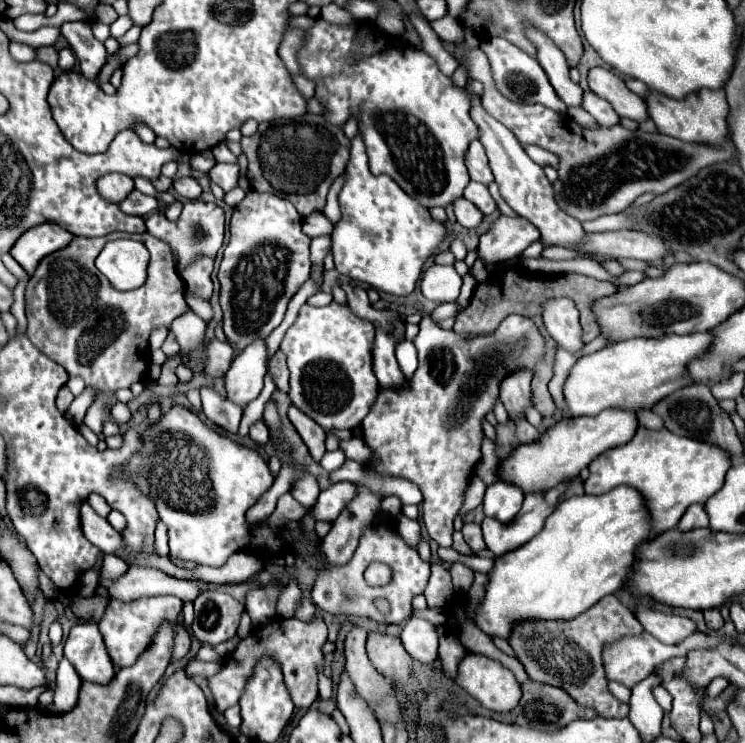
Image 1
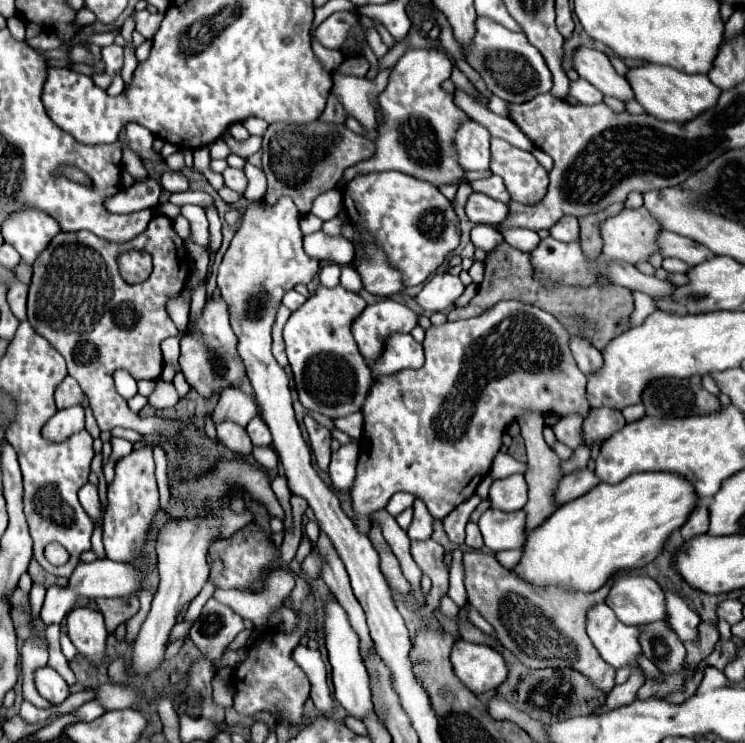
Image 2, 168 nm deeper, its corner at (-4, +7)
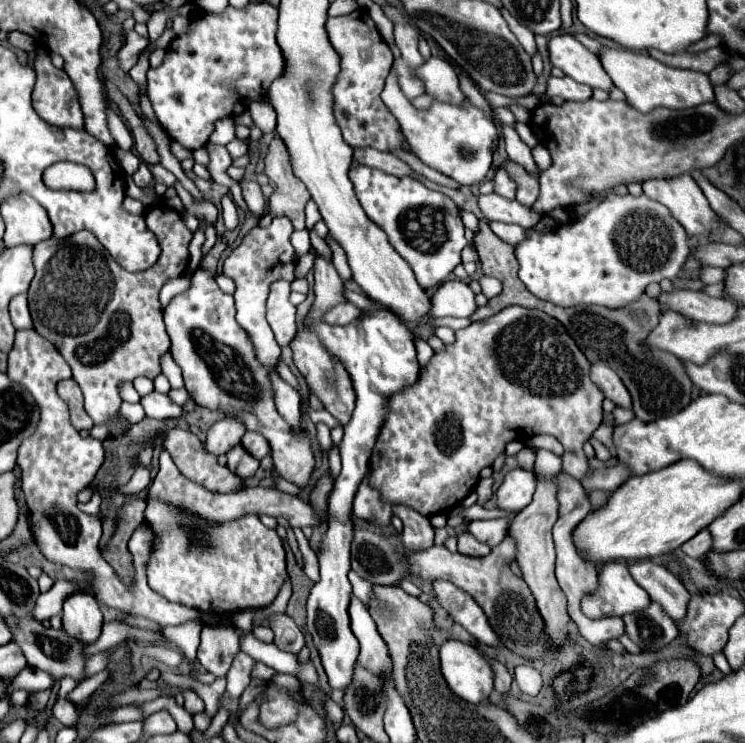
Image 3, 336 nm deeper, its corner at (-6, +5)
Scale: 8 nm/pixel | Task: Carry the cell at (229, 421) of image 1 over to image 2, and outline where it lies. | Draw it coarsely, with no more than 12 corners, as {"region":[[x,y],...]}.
{"region":[[231,422],[217,424],[225,448],[247,456],[253,452],[245,428]]}

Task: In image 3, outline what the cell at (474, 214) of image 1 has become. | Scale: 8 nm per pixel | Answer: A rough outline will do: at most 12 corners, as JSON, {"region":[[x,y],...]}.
{"region":[[499,194],[479,198],[479,210],[489,222],[533,228],[539,214],[505,200]]}

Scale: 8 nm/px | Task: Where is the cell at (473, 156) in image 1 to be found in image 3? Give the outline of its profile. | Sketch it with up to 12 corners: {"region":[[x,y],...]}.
{"region":[[393,68],[381,100],[423,164],[483,182],[499,126],[479,108],[415,110]]}

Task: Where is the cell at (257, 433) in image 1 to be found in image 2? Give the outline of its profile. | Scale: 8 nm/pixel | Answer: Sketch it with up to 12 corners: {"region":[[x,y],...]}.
{"region":[[259,416],[247,424],[255,446],[271,446],[271,432]]}

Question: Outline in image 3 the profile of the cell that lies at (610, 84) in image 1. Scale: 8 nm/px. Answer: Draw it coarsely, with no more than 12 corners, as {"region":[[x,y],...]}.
{"region":[[575,36],[551,38],[553,66],[569,78],[609,92],[615,84],[599,56]]}

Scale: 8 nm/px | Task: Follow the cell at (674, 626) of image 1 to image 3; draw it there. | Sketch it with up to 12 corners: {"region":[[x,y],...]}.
{"region":[[607,562],[599,588],[583,596],[589,618],[635,614],[649,594],[625,562]]}

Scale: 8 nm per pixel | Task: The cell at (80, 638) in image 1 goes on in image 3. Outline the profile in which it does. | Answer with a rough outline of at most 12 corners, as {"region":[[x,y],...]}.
{"region":[[91,592],[65,600],[63,628],[81,644],[101,634],[103,614]]}

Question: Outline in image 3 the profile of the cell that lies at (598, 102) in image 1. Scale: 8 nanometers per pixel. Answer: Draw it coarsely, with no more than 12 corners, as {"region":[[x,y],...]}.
{"region":[[549,78],[547,96],[589,100],[591,86],[573,78]]}

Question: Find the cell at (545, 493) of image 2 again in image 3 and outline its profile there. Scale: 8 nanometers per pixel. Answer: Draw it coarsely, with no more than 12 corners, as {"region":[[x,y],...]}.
{"region":[[557,476],[539,480],[509,534],[551,636],[567,624],[555,578]]}

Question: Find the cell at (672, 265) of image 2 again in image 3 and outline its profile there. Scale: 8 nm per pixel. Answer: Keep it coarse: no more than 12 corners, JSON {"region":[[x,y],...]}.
{"region":[[721,268],[699,270],[699,280],[705,284],[723,282],[725,270]]}

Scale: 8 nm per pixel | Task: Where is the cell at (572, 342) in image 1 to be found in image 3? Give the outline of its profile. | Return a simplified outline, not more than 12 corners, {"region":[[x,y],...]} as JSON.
{"region":[[603,362],[591,364],[589,376],[605,398],[631,408],[621,378]]}

